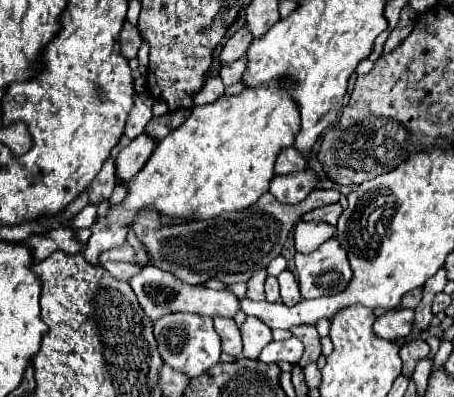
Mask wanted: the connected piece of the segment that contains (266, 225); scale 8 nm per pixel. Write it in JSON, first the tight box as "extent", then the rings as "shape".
{"extent":[134,190,338,284],"shape":[[[314,190],[304,202],[288,206],[276,202],[276,198],[266,192],[248,210],[220,214],[218,218],[208,222],[190,222],[178,226],[164,224],[154,210],[148,210],[134,224],[134,232],[148,248],[154,266],[172,272],[186,284],[202,284],[210,278],[226,284],[248,282],[254,272],[264,270],[270,260],[280,256],[290,230],[298,224],[298,220],[302,220],[306,212],[312,212],[326,204],[334,204],[338,200],[338,190]]]}

